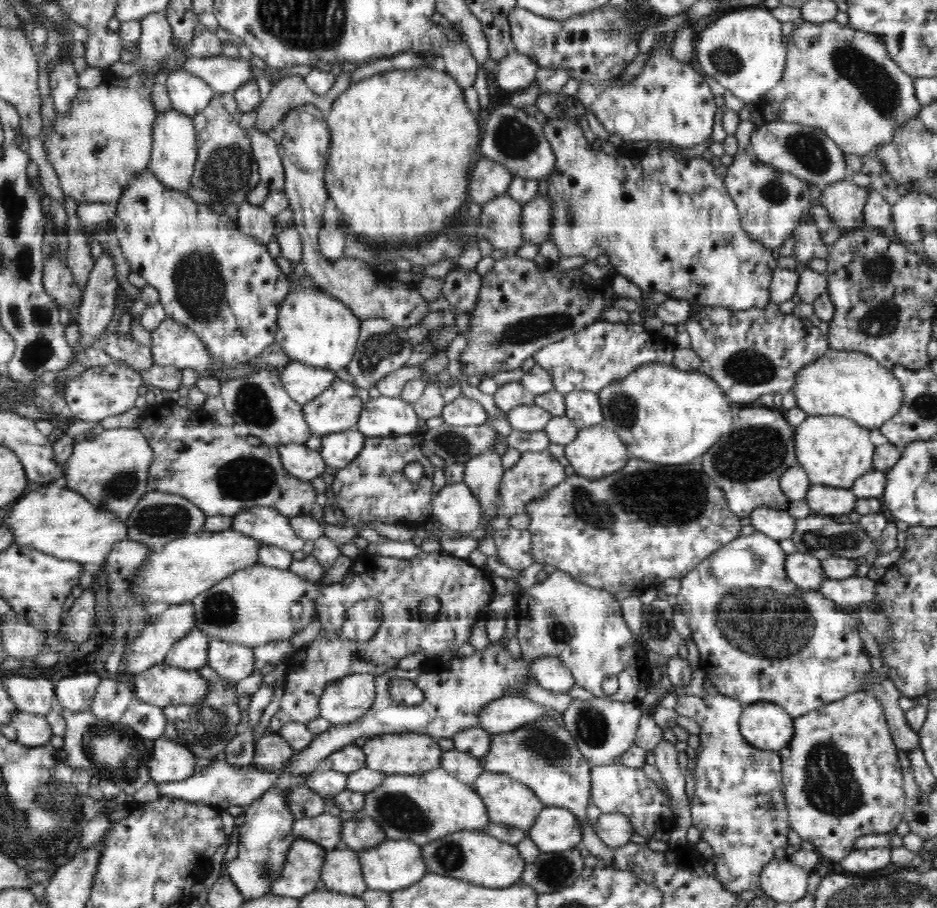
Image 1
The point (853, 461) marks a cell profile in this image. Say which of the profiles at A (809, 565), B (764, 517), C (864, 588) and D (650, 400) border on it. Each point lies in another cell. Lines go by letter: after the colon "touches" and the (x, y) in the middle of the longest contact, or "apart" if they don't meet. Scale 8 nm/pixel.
A: apart
B: apart
C: apart
D: apart

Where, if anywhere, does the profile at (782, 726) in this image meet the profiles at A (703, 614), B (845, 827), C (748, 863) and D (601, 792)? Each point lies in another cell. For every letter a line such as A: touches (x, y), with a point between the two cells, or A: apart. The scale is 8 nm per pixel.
A: touches (772, 702)
B: touches (791, 737)
C: touches (747, 741)
D: apart

